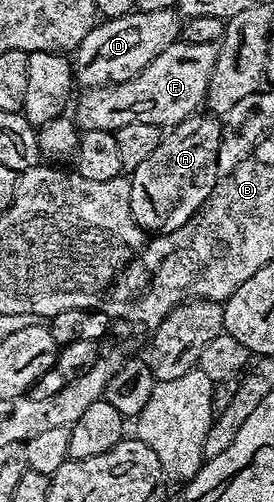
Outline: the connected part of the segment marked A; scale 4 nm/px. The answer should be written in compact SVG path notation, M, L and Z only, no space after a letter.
M210 112L190 114L183 122L170 127L164 133L161 144L137 168L130 171L129 208L133 212L133 220L142 230L152 235L168 234L185 223L190 222L207 203L207 197L213 192L215 183L219 181L221 163L219 149L223 139L223 124L216 115Z

